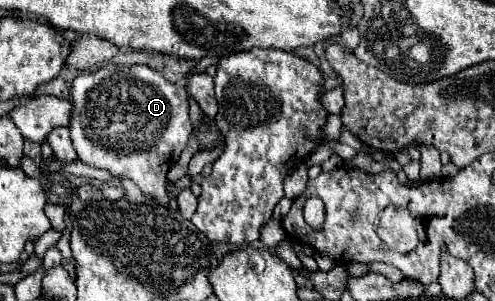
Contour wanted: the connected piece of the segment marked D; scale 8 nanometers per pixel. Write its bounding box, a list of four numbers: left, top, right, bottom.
[70,63,190,205]

